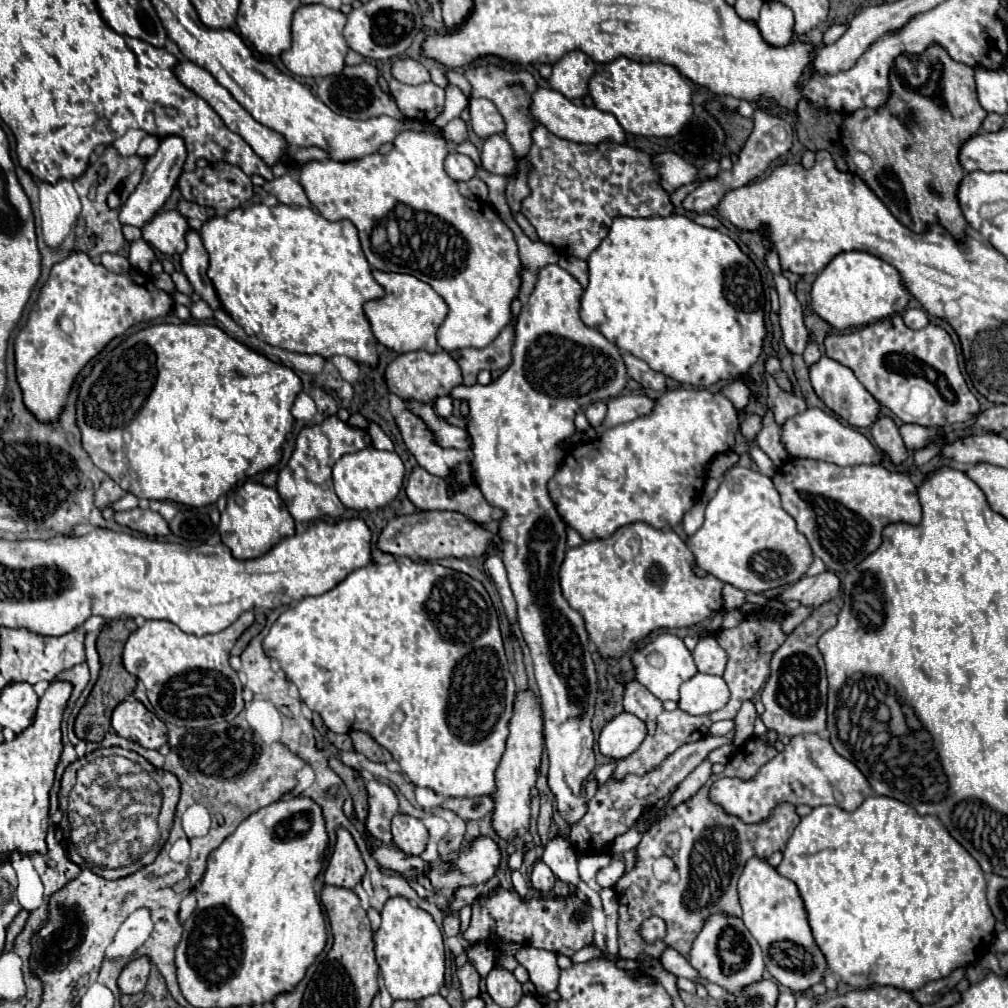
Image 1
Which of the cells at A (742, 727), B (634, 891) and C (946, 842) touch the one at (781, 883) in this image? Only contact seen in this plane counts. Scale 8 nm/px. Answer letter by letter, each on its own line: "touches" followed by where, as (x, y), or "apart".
A: apart
B: touches (739, 877)
C: touches (806, 917)

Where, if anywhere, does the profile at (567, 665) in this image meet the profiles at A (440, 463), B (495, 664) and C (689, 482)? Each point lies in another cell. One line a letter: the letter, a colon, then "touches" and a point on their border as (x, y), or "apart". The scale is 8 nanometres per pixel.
A: touches (473, 454)
B: apart
C: touches (549, 495)

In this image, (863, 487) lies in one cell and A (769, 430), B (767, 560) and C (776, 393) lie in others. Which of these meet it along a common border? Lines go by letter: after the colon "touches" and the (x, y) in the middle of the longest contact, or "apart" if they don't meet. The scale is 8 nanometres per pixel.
A: touches (784, 462)
B: touches (792, 517)
C: apart

